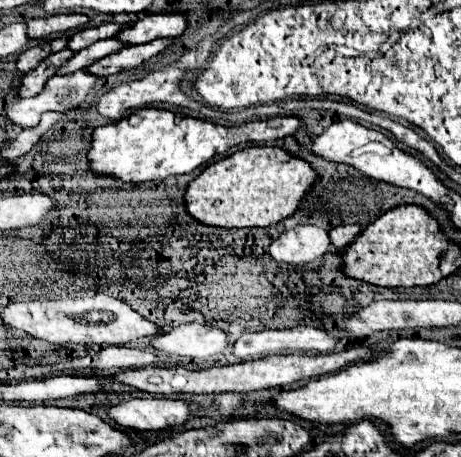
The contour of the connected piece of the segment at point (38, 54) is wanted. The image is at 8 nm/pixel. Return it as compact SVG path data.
M40 45L40 47L30 47L30 49L26 49L26 51L18 57L16 67L18 67L18 71L28 73L28 71L36 69L36 65L38 65L40 61L44 61L44 57L48 57L50 53L52 53L52 51L46 51L42 45Z

